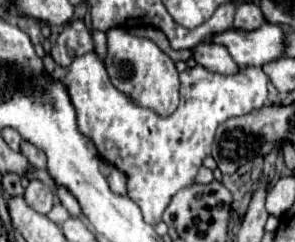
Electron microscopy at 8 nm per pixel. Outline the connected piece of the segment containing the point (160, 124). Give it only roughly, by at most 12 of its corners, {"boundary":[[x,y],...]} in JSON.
{"boundary":[[91,51],[45,57],[79,131],[127,175],[149,225],[195,181],[219,123],[267,101],[267,75],[179,73],[173,115],[119,93]]}

